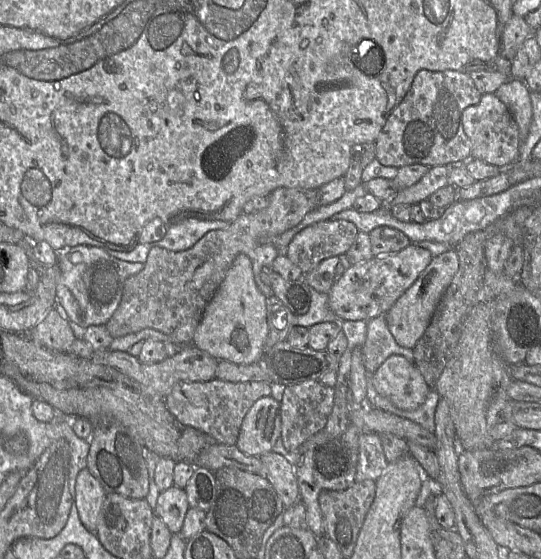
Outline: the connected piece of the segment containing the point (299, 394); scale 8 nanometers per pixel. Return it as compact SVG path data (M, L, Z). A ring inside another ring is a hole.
M308 380L300 384L287 385L282 400L281 440L286 450L296 452L314 434L324 430L334 406L335 388L322 385L319 380Z

